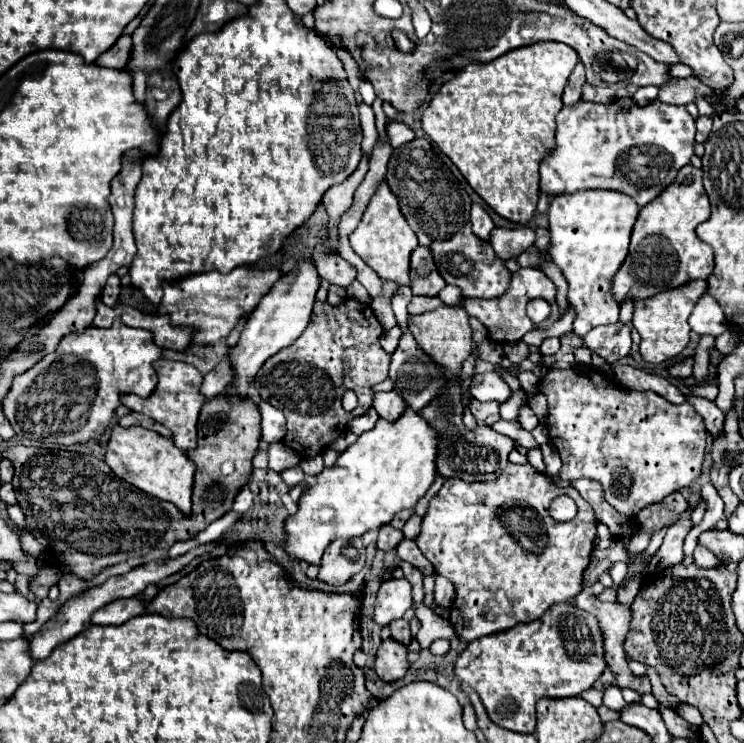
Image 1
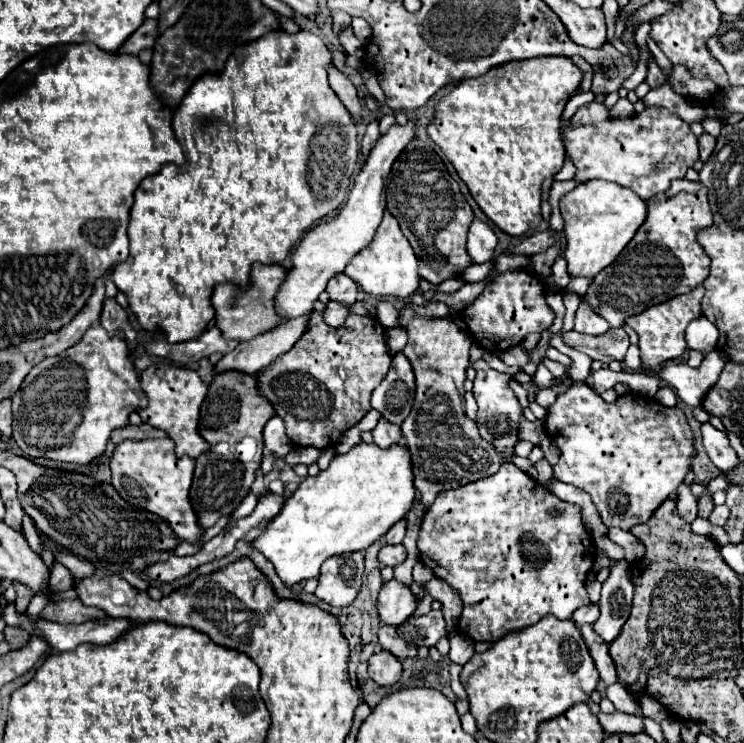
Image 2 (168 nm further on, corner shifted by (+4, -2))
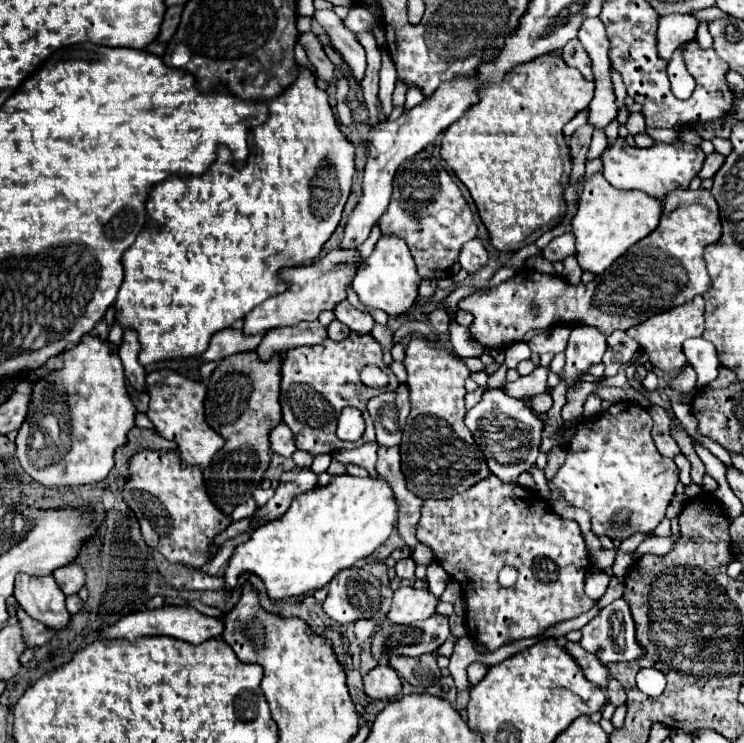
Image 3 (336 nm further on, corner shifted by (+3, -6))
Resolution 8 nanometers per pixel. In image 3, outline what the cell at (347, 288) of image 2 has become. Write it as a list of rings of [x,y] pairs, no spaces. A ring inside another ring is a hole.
[[[343,300],[341,304],[337,304],[335,308],[335,316],[339,322],[343,322],[351,332],[357,332],[361,336],[367,336],[373,332],[375,320],[371,314],[361,312],[359,308],[353,308],[347,300]]]

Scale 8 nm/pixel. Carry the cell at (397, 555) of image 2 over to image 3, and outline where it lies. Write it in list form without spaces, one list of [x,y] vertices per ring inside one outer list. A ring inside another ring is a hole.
[[[405,558],[405,560],[399,560],[395,564],[395,572],[401,580],[413,580],[415,578],[415,562],[413,558]]]

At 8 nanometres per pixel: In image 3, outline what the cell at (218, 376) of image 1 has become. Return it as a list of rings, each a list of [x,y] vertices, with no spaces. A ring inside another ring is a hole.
[[[319,320],[315,322],[301,322],[297,326],[273,328],[263,336],[263,342],[257,348],[257,354],[263,362],[271,360],[277,354],[285,354],[295,346],[305,344],[321,344],[327,338],[327,328],[321,326]]]

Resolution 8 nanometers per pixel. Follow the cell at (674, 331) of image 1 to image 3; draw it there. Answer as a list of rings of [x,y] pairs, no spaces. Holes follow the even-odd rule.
[[[695,296],[687,304],[681,304],[677,308],[667,310],[667,312],[661,312],[661,314],[653,316],[653,318],[629,328],[627,334],[641,344],[645,354],[649,354],[653,368],[659,368],[663,372],[679,372],[681,368],[687,366],[685,354],[683,354],[683,348],[681,348],[683,342],[687,338],[695,338],[695,336],[703,334],[703,308],[705,308],[703,298]]]

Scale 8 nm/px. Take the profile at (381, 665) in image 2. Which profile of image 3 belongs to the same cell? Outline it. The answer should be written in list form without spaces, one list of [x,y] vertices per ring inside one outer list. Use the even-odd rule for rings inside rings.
[[[379,664],[363,678],[363,686],[365,694],[373,700],[393,698],[401,690],[401,678],[389,668],[389,664]]]

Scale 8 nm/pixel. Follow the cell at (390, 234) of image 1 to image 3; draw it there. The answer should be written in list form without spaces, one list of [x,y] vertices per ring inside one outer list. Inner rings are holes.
[[[381,236],[375,244],[373,252],[365,262],[361,264],[359,272],[353,278],[353,290],[357,292],[359,300],[367,308],[383,310],[385,314],[399,318],[405,316],[411,306],[417,300],[417,290],[421,284],[421,276],[415,270],[415,262],[411,258],[409,248],[405,246],[405,240],[399,240],[397,236]]]

